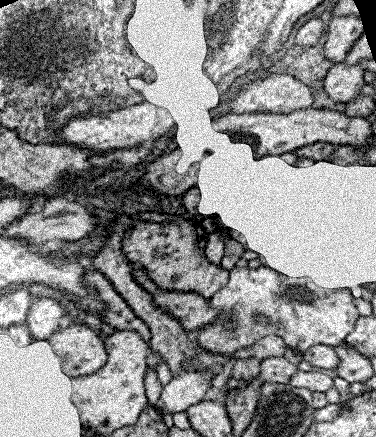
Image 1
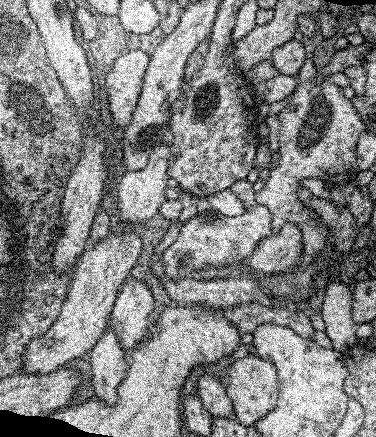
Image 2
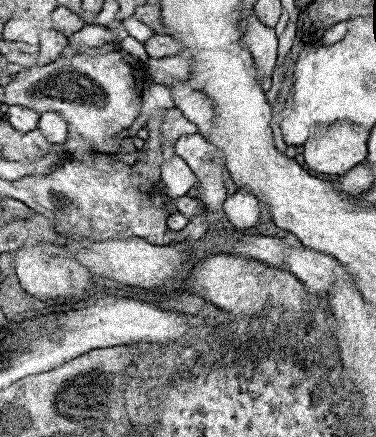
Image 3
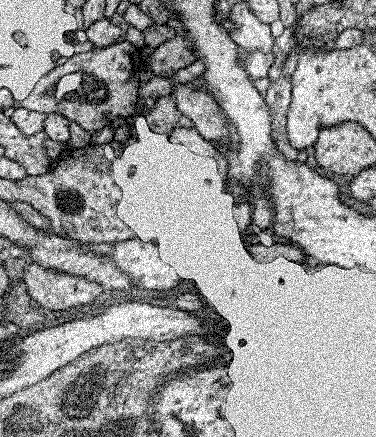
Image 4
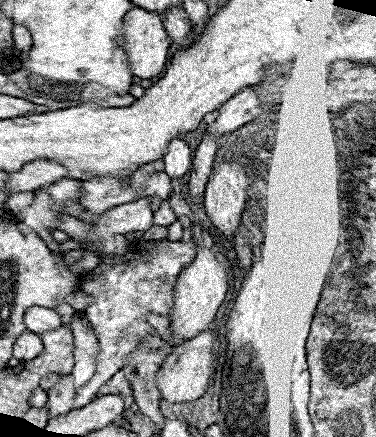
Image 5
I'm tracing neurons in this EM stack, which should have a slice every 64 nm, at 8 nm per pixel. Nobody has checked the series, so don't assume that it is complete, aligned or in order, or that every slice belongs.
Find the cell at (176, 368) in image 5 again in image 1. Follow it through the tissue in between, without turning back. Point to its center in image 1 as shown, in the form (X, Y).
(281, 93)

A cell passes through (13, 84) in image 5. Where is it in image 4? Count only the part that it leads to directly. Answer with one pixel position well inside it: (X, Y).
(279, 96)

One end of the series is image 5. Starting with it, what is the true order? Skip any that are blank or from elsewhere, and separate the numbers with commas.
5, 3, 4, 2, 1

